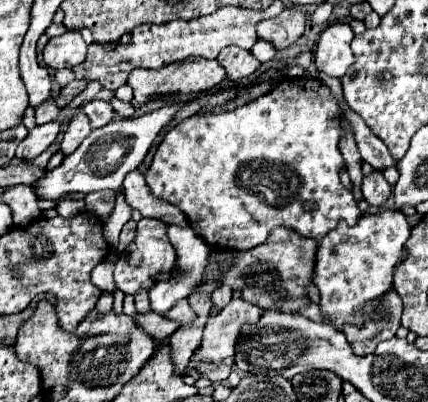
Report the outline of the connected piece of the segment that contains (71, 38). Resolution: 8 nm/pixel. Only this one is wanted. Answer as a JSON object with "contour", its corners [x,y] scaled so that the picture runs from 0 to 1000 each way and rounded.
{"contour":[[[154,77],[150,87],[121,92],[98,127],[103,157],[121,172],[178,167],[201,147],[201,107],[182,77]]]}

